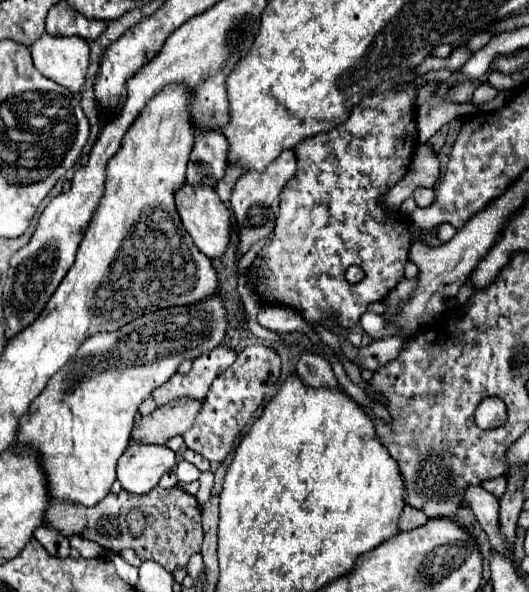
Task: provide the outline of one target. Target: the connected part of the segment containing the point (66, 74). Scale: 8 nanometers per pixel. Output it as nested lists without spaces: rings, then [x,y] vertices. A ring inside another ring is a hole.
[[[42,34],[30,46],[34,66],[46,78],[62,84],[72,92],[80,92],[88,70],[88,42],[78,36],[50,36]]]

